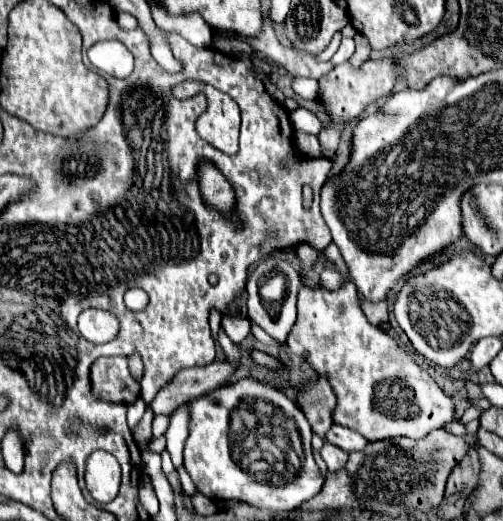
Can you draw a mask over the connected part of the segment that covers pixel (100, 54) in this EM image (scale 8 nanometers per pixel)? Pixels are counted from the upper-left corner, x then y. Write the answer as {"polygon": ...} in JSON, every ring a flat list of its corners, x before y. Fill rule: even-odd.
{"polygon":[[101,41,95,43,89,51,89,61,105,71,107,75,123,79,131,75,134,68,134,58,129,49,119,41]]}

